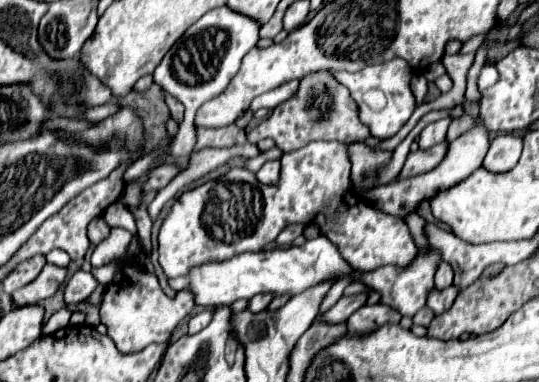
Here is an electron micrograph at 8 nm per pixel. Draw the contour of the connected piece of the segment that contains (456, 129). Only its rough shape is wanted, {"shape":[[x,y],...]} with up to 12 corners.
{"shape":[[470,114],[454,118],[448,128],[448,140],[468,132],[476,118]]}

